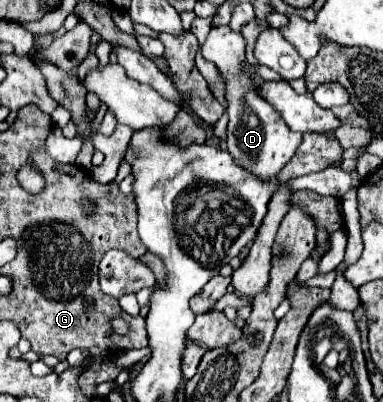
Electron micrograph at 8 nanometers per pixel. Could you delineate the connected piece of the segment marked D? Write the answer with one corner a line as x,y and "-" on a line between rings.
228,25
214,27
208,33
208,39
202,47
204,59
212,61
224,83
226,83
226,103
228,103
228,153
234,161
258,175
260,179
276,179
276,173
292,159
296,147
300,145
302,135
288,131
288,125
280,117
280,113
258,93
258,83
248,73
246,63
246,39
242,33
232,31

